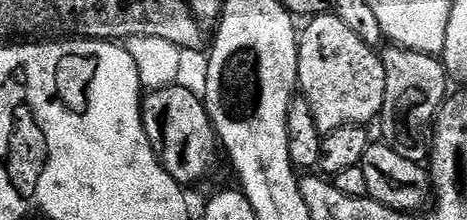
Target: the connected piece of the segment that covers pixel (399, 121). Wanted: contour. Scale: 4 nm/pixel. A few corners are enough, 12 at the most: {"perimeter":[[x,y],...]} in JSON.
{"perimeter":[[387,46],[382,143],[426,165],[449,95],[439,56]]}

